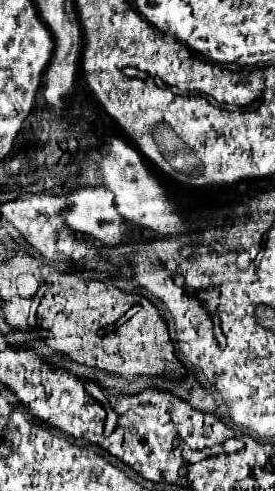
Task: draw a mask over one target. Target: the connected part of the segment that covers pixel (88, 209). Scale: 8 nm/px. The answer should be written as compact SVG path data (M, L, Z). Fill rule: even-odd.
M77 187L77 189L71 189L67 193L61 195L65 201L69 201L71 205L65 207L59 217L69 225L69 229L73 231L81 231L81 233L87 233L95 239L99 239L103 245L107 247L113 247L121 241L125 241L125 233L129 231L129 225L123 221L123 217L115 211L115 203L113 203L113 195L107 193L107 189L103 187Z

